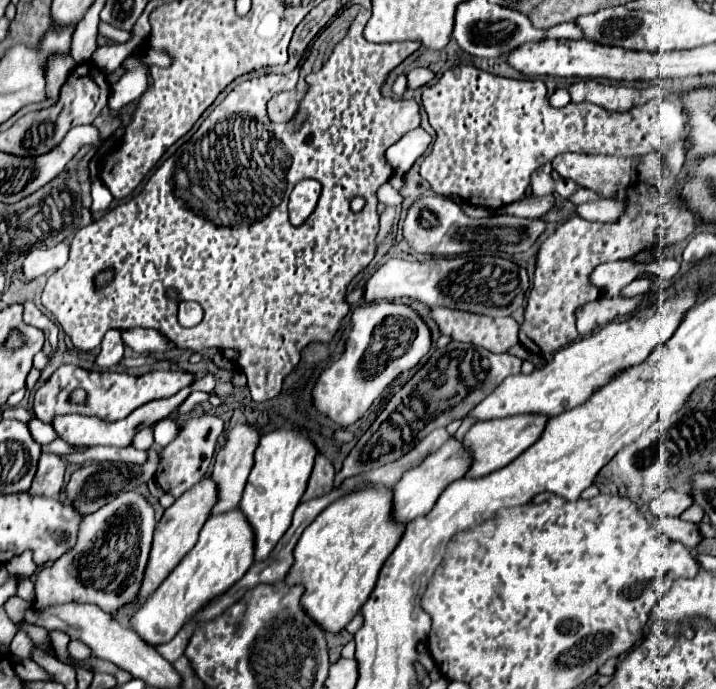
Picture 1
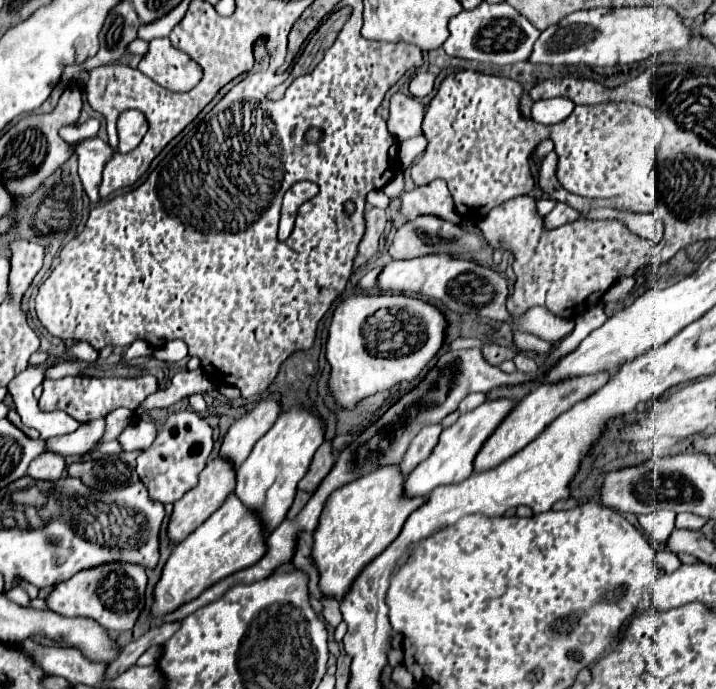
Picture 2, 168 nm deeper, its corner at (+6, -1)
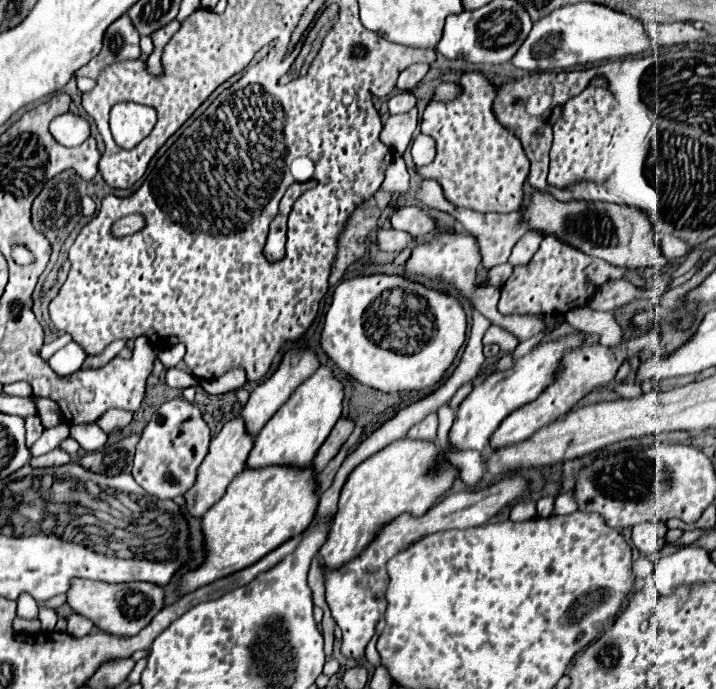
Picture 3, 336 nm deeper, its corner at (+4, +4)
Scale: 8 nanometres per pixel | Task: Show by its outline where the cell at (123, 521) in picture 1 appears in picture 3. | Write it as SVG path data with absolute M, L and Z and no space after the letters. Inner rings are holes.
M74 580L68 592L68 604L76 614L90 618L100 630L116 636L136 636L164 608L164 590L148 582L106 584L94 580Z

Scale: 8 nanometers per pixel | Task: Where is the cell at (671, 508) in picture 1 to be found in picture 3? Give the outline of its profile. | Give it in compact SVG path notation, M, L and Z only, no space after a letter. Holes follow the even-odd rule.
M638 524L632 528L632 546L638 548L642 554L654 554L660 552L664 546L664 534L666 534L666 526L662 524Z

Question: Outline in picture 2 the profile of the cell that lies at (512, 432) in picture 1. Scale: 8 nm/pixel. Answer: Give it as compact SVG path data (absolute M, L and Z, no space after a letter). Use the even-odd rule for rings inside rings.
M598 373L594 377L576 377L576 379L568 379L556 385L542 385L538 389L534 389L528 397L524 397L520 401L520 405L516 405L506 417L504 421L494 429L494 433L484 441L482 449L478 451L476 459L474 459L474 471L488 471L492 467L498 467L500 463L504 463L508 457L512 457L514 453L518 453L520 449L524 449L530 441L534 441L538 437L540 431L544 431L558 415L562 415L564 411L568 411L574 403L582 401L584 397L592 395L596 389L600 389L606 381L610 379L608 373Z

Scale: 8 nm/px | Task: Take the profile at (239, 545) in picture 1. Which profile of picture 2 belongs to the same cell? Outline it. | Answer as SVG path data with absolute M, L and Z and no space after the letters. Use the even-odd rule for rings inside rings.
M234 493L228 495L224 505L170 553L170 559L162 569L162 577L154 587L150 615L162 619L168 613L174 613L184 603L196 599L212 583L218 583L220 579L254 565L264 555L264 551L266 545L260 521L240 503Z

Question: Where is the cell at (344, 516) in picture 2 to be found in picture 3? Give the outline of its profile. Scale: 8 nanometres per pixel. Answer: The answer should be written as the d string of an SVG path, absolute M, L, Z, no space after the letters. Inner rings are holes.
M400 438L388 444L366 462L362 462L348 476L338 502L338 512L330 524L328 540L320 548L318 556L328 570L340 568L354 560L372 540L374 534L400 514L422 516L444 492L450 490L458 478L458 468L440 456L440 448L434 442L420 442Z

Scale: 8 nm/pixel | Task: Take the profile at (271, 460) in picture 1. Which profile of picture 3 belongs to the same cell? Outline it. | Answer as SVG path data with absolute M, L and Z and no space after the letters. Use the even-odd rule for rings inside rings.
M320 366L308 380L304 380L294 394L276 410L268 424L256 436L254 450L248 456L248 468L264 468L270 464L310 466L318 448L328 438L332 426L342 414L344 386L336 380L328 366Z

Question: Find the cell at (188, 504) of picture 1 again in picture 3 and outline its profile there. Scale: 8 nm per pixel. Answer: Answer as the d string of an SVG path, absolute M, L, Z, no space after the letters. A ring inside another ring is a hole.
M234 418L222 426L220 434L210 442L208 456L198 468L196 484L190 488L190 492L186 492L186 504L192 516L204 516L204 512L224 496L234 476L238 476L246 468L246 456L250 454L250 448L254 448L254 436L248 434L242 418Z

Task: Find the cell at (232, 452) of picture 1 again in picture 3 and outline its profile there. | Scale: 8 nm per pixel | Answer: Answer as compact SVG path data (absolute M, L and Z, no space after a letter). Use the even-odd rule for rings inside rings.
M288 348L282 356L282 362L280 366L276 368L276 372L260 382L252 392L250 392L250 398L248 398L248 404L244 406L244 412L242 412L242 418L246 422L246 428L248 432L252 432L254 436L262 430L262 426L272 418L272 414L290 398L290 394L296 390L298 384L302 384L302 380L306 380L316 368L320 366L318 362L318 356L310 350L310 348Z

